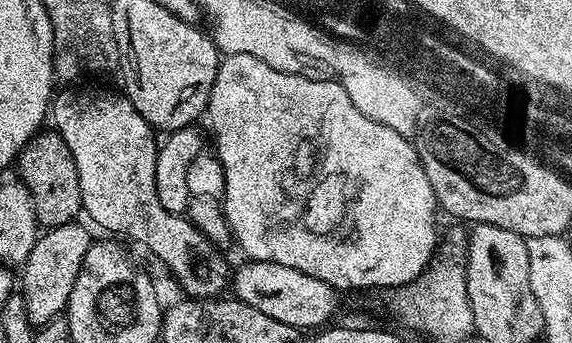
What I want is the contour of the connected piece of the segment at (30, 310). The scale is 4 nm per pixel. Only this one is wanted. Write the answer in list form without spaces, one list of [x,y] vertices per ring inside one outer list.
[[[78,221],[49,228],[37,238],[22,265],[23,273],[20,273],[20,294],[26,301],[27,316],[34,327],[49,324],[67,310],[70,293],[73,292],[74,282],[91,242],[92,236]]]

